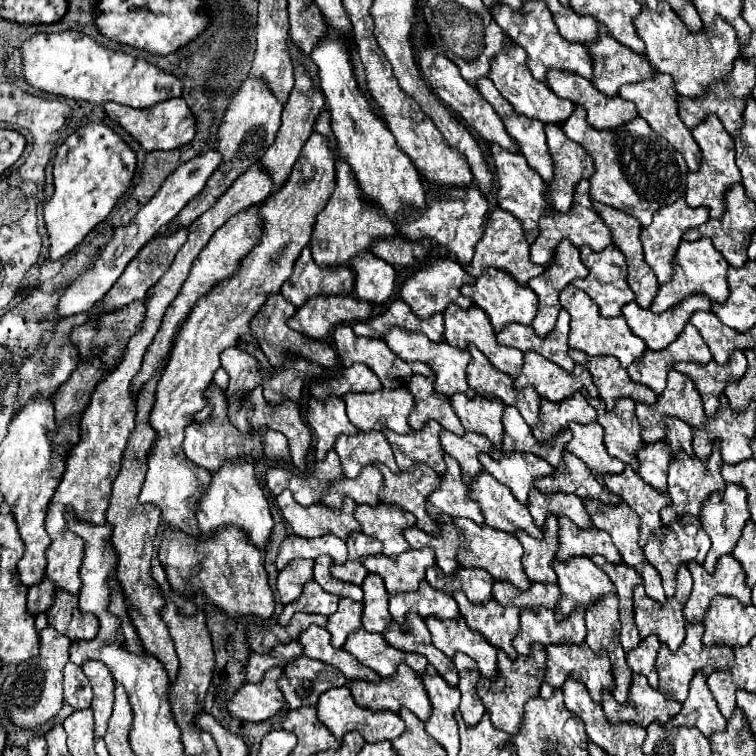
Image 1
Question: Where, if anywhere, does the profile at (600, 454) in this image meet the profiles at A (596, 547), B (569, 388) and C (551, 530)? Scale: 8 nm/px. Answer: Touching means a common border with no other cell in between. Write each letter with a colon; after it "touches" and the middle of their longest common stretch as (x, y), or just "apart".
A: apart
B: apart
C: apart

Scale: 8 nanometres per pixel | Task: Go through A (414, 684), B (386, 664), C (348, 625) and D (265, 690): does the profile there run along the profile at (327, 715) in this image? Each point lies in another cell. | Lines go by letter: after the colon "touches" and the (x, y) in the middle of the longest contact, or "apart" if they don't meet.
A: touches (368, 708)
B: apart
C: apart
D: apart

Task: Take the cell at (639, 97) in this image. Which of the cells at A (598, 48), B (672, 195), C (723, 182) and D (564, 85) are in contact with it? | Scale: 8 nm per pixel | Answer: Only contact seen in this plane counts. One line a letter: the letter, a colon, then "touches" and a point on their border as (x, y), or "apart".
A: touches (634, 82)
B: touches (666, 140)
C: touches (699, 149)
D: touches (632, 102)

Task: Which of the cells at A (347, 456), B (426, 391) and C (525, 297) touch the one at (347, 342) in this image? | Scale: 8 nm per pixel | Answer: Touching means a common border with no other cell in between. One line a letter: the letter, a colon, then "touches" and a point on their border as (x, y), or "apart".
A: apart
B: touches (418, 375)
C: apart

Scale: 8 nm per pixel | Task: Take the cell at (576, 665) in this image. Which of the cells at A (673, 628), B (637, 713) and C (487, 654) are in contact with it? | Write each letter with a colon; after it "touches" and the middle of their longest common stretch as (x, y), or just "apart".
A: apart
B: touches (602, 695)
C: apart

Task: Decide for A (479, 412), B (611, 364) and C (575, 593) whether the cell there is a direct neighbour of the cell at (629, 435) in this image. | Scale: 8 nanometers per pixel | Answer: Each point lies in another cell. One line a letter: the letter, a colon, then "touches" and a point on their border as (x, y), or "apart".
A: apart
B: touches (616, 402)
C: apart

